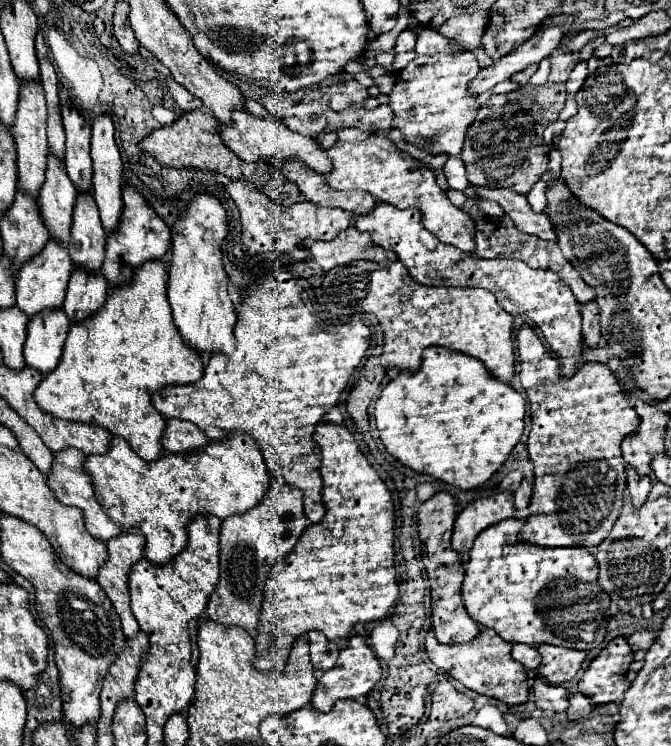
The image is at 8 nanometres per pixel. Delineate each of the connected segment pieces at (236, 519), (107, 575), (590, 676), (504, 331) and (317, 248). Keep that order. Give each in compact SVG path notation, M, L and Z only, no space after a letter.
M283 478L271 480L267 494L255 508L225 518L221 522L219 542L221 576L217 588L209 596L205 614L223 626L241 626L249 632L255 632L269 570L281 556L293 550L305 526L309 524L311 522L303 512L303 492L289 486Z
M137 528L121 530L121 536L115 536L107 540L107 552L109 558L99 568L97 582L113 602L125 636L137 636L139 624L131 614L129 608L129 588L127 588L127 572L131 572L131 564L137 562L137 558L143 558L143 534Z
M615 638L601 650L601 654L589 664L579 680L579 692L591 698L593 706L623 700L623 694L629 688L627 672L633 662L633 650L625 638Z
M397 260L389 268L373 268L373 272L369 272L369 292L365 292L365 300L361 300L361 314L363 312L375 314L379 326L383 328L381 366L385 370L397 368L401 372L403 370L415 372L421 364L421 352L425 348L443 346L481 360L487 372L505 384L511 384L513 380L515 374L515 354L513 354L513 340L511 340L513 316L509 316L497 304L491 292L485 292L481 288L435 288L435 286L417 284L409 276L407 268Z
M353 226L339 232L335 240L321 242L321 240L305 240L305 248L313 254L313 262L323 266L323 270L331 270L339 264L349 264L355 260L355 240L361 232Z

